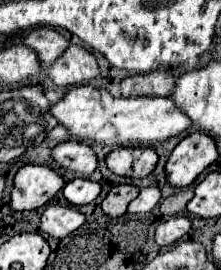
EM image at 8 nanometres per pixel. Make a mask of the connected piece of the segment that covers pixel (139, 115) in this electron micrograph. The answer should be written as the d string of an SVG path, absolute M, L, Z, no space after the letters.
M90 84L84 86L76 86L72 88L62 100L58 100L54 106L50 106L50 114L66 128L66 132L76 138L76 140L92 140L96 144L126 144L126 142L162 142L166 138L178 136L180 132L184 132L186 128L190 128L190 118L186 118L182 114L182 110L178 106L174 106L174 102L170 98L114 98L110 92L106 90L98 90L92 88Z

